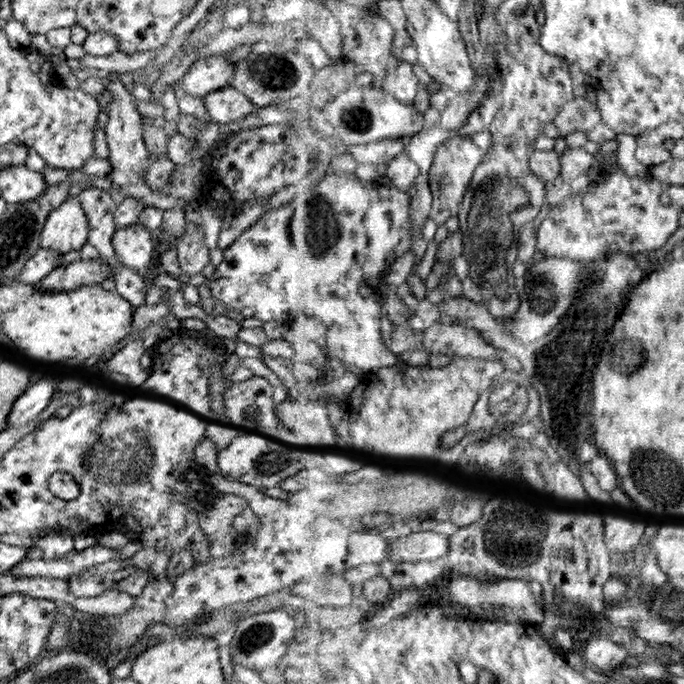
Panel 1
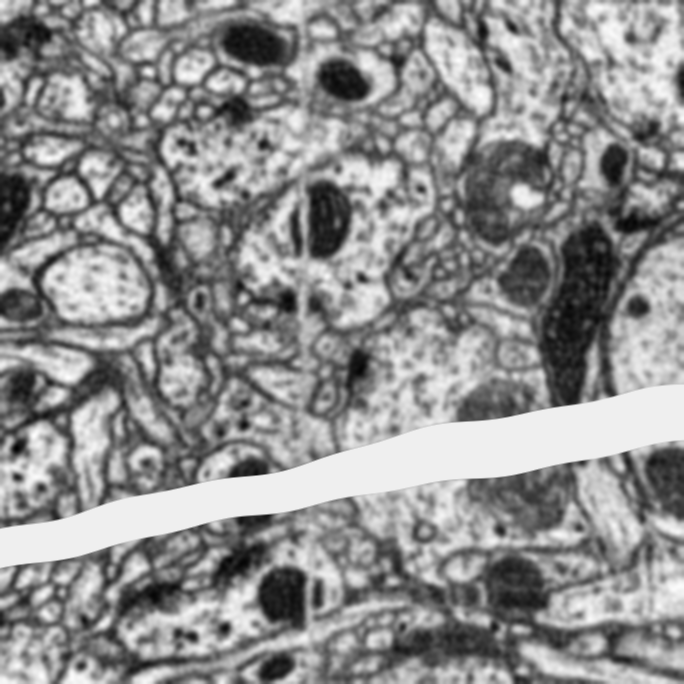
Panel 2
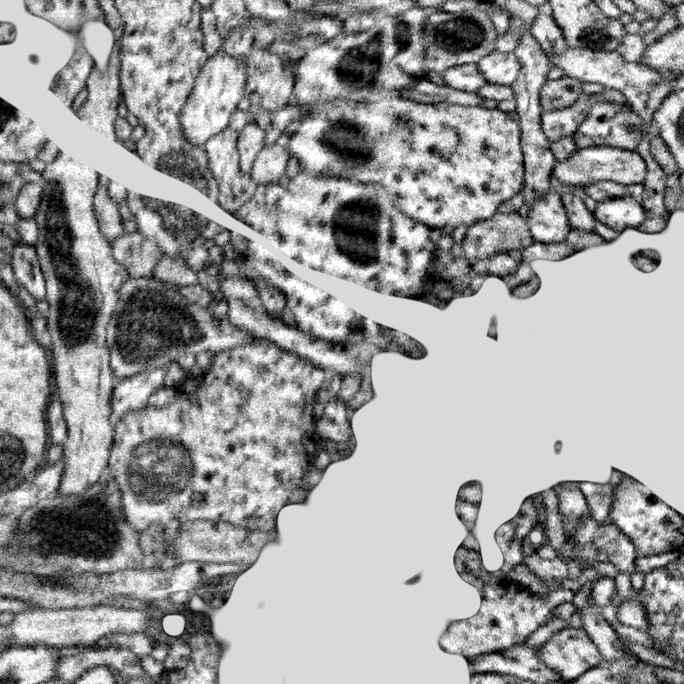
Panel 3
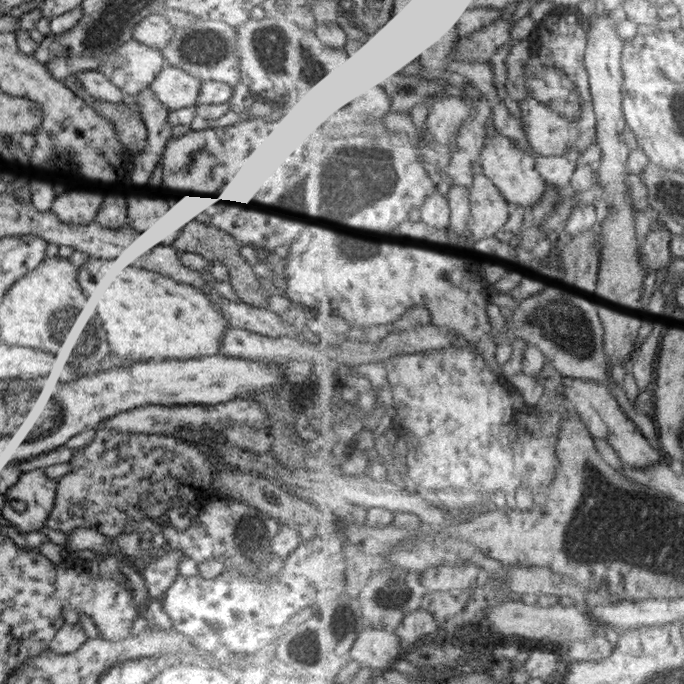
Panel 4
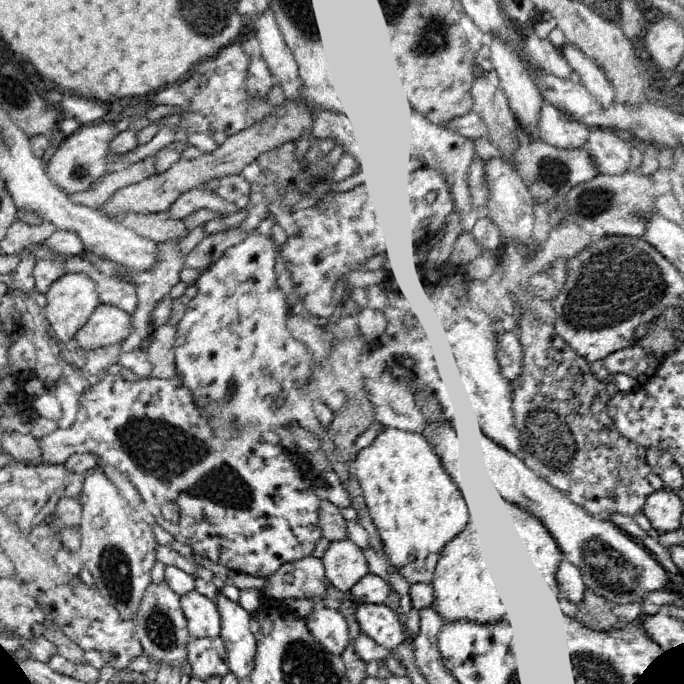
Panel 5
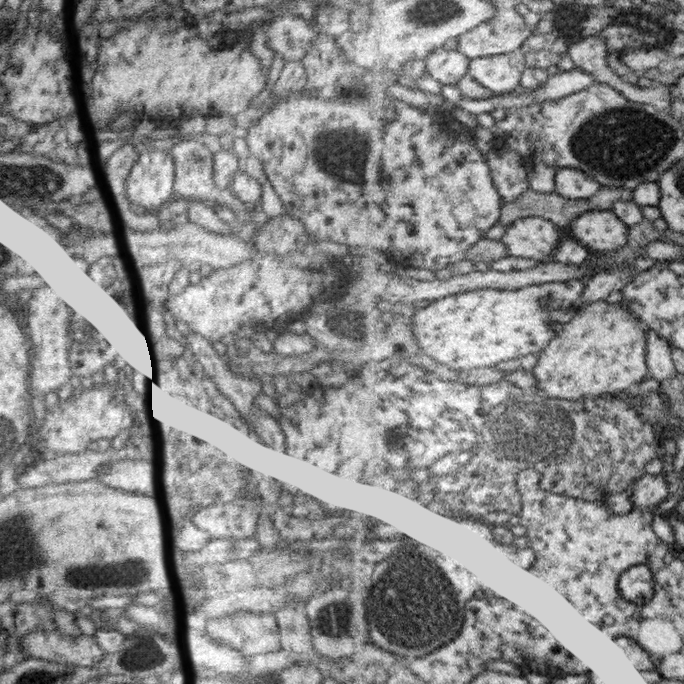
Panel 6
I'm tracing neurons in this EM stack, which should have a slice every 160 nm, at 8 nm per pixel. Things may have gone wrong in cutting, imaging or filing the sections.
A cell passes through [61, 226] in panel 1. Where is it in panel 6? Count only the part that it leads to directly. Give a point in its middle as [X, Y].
[601, 230]

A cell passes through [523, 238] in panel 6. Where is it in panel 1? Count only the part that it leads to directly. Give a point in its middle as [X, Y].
[134, 244]

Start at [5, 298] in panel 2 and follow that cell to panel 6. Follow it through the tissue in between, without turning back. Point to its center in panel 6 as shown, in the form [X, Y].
[601, 353]

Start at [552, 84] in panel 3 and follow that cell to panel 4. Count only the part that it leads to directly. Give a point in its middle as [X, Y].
[128, 129]

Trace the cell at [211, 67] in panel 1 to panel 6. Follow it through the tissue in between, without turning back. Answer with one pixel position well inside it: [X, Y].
[500, 74]

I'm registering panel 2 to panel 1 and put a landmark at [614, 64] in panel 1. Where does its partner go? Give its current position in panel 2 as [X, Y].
[615, 54]

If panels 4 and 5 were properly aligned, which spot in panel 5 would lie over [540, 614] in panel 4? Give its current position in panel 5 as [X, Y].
[494, 40]

